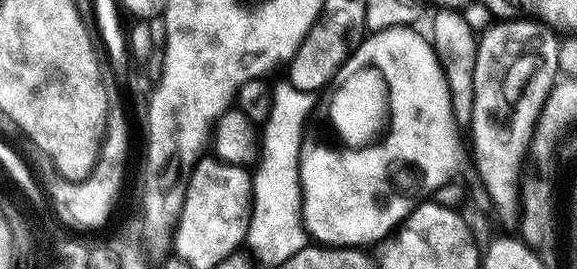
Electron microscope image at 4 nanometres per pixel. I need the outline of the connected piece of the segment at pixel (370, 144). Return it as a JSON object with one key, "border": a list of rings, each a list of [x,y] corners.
{"border":[[[399,25],[394,29],[384,30],[381,33],[369,32],[364,40],[352,50],[348,56],[348,62],[344,64],[338,74],[339,80],[344,80],[344,89],[333,88],[328,97],[328,145],[324,141],[309,140],[300,150],[300,188],[304,190],[302,195],[302,207],[300,215],[304,223],[305,234],[313,242],[329,247],[372,247],[383,242],[406,220],[409,213],[421,204],[431,193],[436,193],[448,180],[457,176],[462,164],[460,157],[460,139],[458,126],[453,119],[453,111],[450,107],[450,91],[446,87],[446,75],[438,63],[436,53],[432,49],[431,40],[420,33],[415,33],[415,28]]]}

